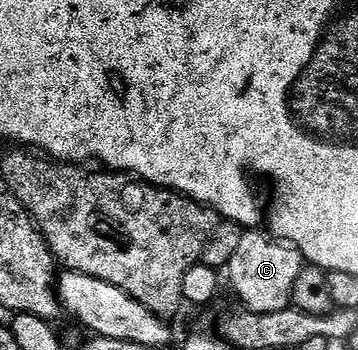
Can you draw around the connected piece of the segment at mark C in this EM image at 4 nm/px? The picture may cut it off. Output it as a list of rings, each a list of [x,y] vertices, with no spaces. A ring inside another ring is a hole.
[[[259,229],[244,230],[241,245],[226,265],[225,279],[231,282],[235,295],[242,306],[253,313],[281,313],[292,306],[293,284],[305,265],[303,255],[296,247],[282,242]]]

